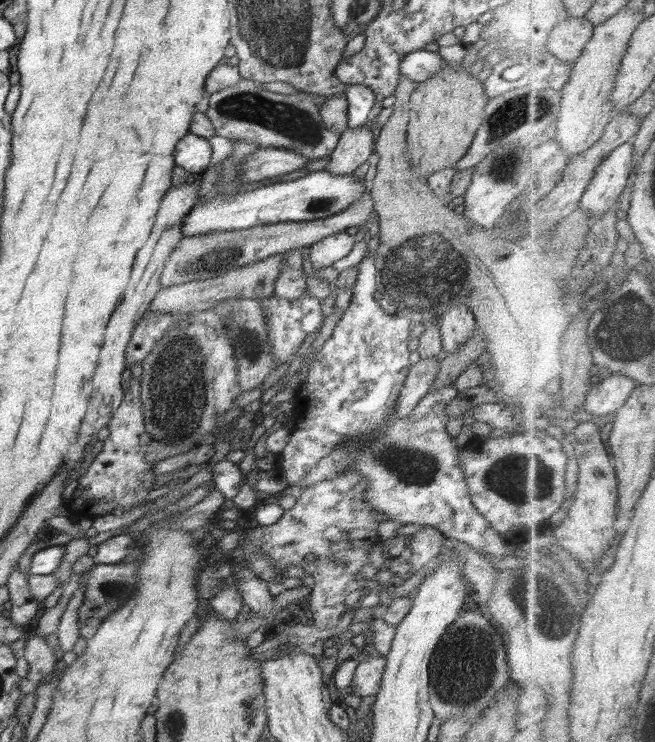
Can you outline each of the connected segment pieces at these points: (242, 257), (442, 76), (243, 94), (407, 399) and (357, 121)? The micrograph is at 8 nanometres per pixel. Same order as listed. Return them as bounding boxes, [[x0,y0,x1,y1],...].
[[160,192,374,288],[406,59,488,180],[205,79,339,160],[395,352,445,418],[344,84,377,128]]

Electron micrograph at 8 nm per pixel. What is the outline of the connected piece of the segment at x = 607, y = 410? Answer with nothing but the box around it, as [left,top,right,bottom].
[586,374,639,416]

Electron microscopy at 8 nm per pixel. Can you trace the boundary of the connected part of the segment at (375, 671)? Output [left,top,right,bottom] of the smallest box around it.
[351,655,385,698]

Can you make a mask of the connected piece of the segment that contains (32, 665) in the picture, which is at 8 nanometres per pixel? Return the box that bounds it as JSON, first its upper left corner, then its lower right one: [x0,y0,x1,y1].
[23,634,57,686]

